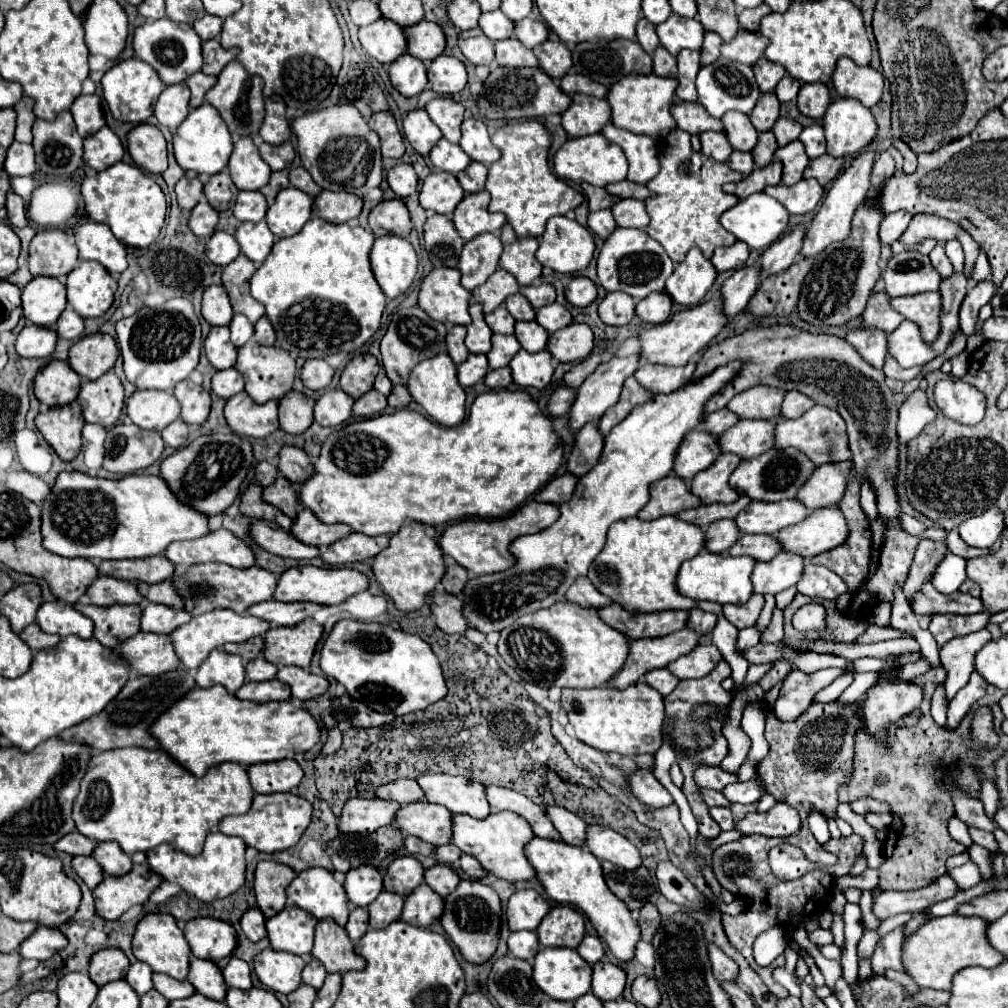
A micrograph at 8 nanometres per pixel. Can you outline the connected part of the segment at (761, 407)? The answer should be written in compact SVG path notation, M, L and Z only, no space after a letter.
M758 385L730 399L728 409L742 419L770 419L780 417L780 407L786 397L786 389Z

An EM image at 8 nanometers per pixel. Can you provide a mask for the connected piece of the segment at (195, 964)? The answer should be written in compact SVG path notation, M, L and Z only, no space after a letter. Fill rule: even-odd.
M192 959L190 961L190 973L188 973L188 981L194 985L194 989L198 993L202 993L208 999L214 1001L224 1001L226 997L226 985L224 985L224 977L222 971L212 965L212 961L200 961L200 959Z

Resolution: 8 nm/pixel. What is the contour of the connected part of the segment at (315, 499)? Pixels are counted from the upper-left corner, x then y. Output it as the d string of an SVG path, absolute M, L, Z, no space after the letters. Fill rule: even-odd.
M508 389L486 391L486 393L482 393L474 399L468 419L458 427L444 427L444 425L438 425L438 423L426 419L424 415L420 415L416 411L400 409L400 411L394 411L394 413L384 413L384 415L364 419L364 421L356 421L356 423L350 423L342 429L336 429L322 445L322 453L320 453L318 461L314 463L314 469L316 469L314 477L308 479L306 483L302 483L300 501L308 509L312 509L318 515L320 521L324 521L324 523L346 523L346 525L352 527L352 531L358 531L358 533L364 533L364 535L398 533L400 527L406 521L422 521L424 525L444 525L448 521L456 521L456 519L462 519L462 517L482 517L482 519L494 519L496 517L498 519L498 517L512 513L530 495L534 495L540 487L544 487L548 483L548 479L552 479L556 475L556 471L560 469L562 459L564 459L562 441L556 435L550 417L540 411L538 401L530 393L526 393L522 389L518 389L518 391L508 391Z

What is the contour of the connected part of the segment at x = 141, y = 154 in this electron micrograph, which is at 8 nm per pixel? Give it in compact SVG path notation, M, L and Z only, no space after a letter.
M140 123L128 133L128 153L134 163L148 173L164 173L168 167L166 139L154 125Z

